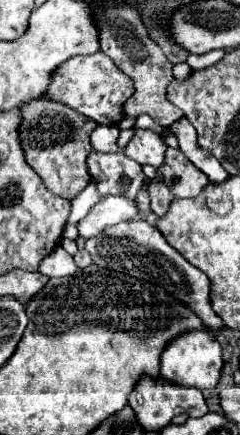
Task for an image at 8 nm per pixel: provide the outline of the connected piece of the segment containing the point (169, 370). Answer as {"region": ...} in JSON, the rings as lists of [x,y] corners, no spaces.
{"region":[[[187,332],[181,334],[179,338],[175,338],[173,342],[167,344],[163,358],[161,358],[161,376],[177,386],[185,386],[185,388],[199,388],[199,390],[207,390],[207,388],[215,388],[221,376],[221,368],[223,368],[223,358],[221,358],[221,346],[215,340],[215,336],[211,332]]]}

